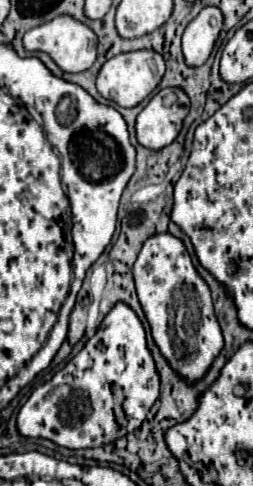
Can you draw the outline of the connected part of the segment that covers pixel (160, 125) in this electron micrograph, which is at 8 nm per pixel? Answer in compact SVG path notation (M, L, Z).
M182 88L160 90L136 118L138 142L150 150L168 146L178 136L188 110L190 98Z

